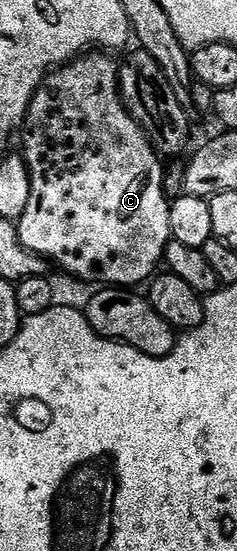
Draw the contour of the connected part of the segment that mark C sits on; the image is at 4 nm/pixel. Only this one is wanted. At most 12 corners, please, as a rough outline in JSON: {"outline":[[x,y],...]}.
{"outline":[[89,51],[22,122],[20,241],[140,287],[172,240],[161,158]]}

